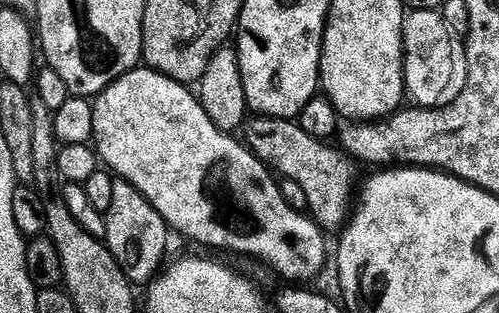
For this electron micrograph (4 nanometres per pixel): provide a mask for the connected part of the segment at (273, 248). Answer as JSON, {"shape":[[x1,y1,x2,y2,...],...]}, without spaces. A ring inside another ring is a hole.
{"shape":[[135,68,124,76,120,76,107,90,97,95,93,99,93,104,94,137,92,146,97,151,101,165,121,181,135,186,150,201,152,208,156,208,156,212,165,220,171,231,177,232,179,230,184,237,191,238,192,241,199,242,202,246,211,246,214,250,231,250,234,254,251,254,252,257,267,262,280,277,287,278,290,281,287,283,290,284,313,283,310,281,325,268,327,235,322,227,306,214,288,208,288,200,284,200,279,179,272,173,271,167,267,163,261,162,249,145,242,143,241,146,234,134,225,134,223,130,212,124,212,120,208,120,208,112,204,112,204,108,198,100,197,93,189,85,172,80,149,68]]}

